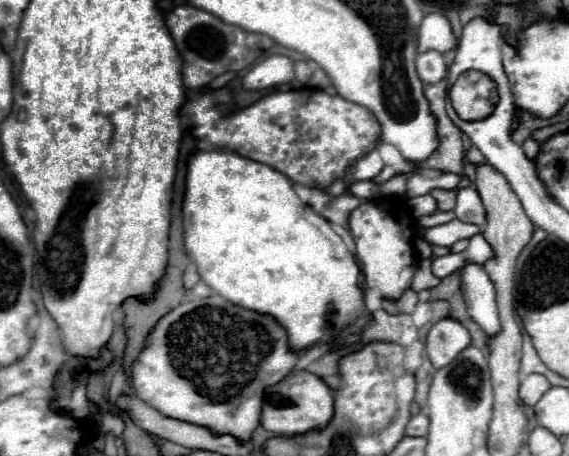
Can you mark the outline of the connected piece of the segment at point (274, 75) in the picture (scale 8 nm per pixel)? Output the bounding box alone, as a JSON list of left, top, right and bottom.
[242,55,294,91]

